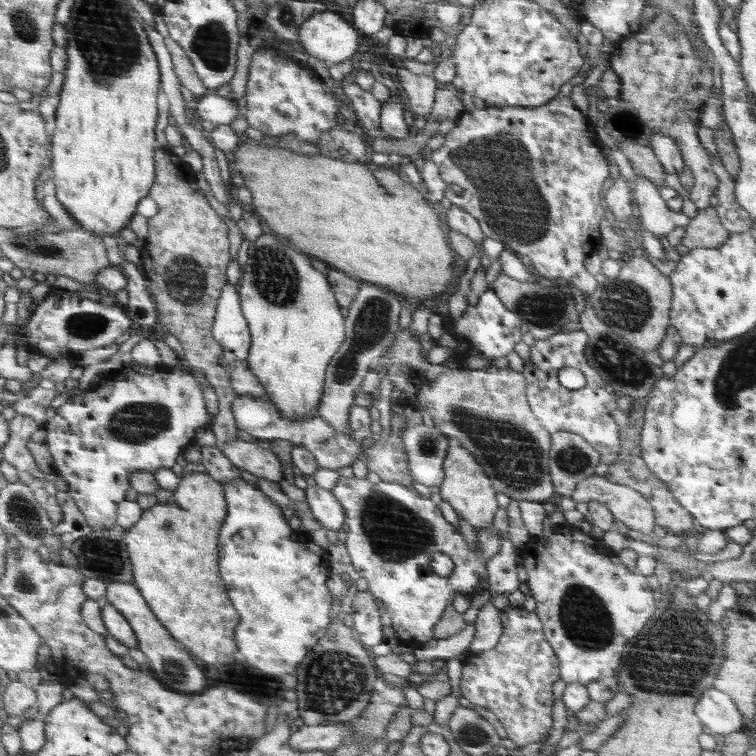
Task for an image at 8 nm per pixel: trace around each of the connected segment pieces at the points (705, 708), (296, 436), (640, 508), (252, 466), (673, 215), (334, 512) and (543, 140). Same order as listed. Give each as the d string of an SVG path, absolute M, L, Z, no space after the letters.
M712 687L698 699L696 716L716 738L740 733L742 714L730 695Z
M239 395L236 400L233 400L231 411L237 430L244 430L256 439L271 441L279 438L280 440L289 440L294 445L303 446L315 456L316 462L321 468L330 468L330 470L350 466L354 462L354 458L363 452L360 450L362 440L370 434L368 408L362 408L355 404L349 410L349 433L335 431L319 416L291 420L291 418L286 418L269 399L256 398L251 395Z
M594 474L578 482L570 500L574 500L576 504L604 504L614 518L624 522L629 529L644 534L652 534L656 524L653 506L640 491L610 482L604 475Z
M238 438L221 444L218 449L241 470L276 482L283 478L283 468L278 457L272 450L259 447L257 443Z
M643 176L636 177L636 183L632 183L635 211L647 229L659 239L668 237L668 234L677 227L686 227L690 218L680 212L670 210L665 200L661 197L659 189L651 180Z
M308 485L305 495L311 513L323 528L338 531L344 524L345 509L338 503L337 496L318 485L314 487Z
M558 94L553 101L547 102L545 105L538 107L524 107L524 106L485 106L482 110L473 110L472 112L464 111L457 119L455 127L446 134L445 142L442 147L429 154L436 166L440 178L447 184L444 191L444 196L450 200L454 206L459 206L474 218L476 218L484 238L491 238L497 242L502 242L505 249L509 249L518 256L527 256L532 262L532 268L536 269L542 278L548 278L559 283L570 283L582 293L587 295L594 294L598 282L592 274L584 267L584 260L590 255L601 254L600 247L600 220L604 216L604 208L600 206L600 190L604 180L608 178L608 164L604 160L604 156L600 154L598 142L596 142L595 128L590 128L590 122L586 120L586 116L574 106L574 102L570 100L570 96L562 96Z

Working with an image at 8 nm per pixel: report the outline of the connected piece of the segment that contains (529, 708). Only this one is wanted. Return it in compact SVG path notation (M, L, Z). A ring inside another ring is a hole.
M508 605L500 611L503 633L496 646L462 661L460 690L472 705L496 715L518 749L546 740L552 728L552 684L560 680L558 657L545 637L544 624L533 611Z

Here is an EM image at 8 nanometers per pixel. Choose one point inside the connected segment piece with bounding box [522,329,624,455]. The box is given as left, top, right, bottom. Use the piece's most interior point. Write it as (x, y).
(589, 412)

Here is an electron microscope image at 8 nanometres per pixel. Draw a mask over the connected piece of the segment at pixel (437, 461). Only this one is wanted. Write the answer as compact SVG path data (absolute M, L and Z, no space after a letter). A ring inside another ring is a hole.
M406 425L401 439L408 455L412 478L424 486L440 485L445 480L444 462L450 442L438 427Z

